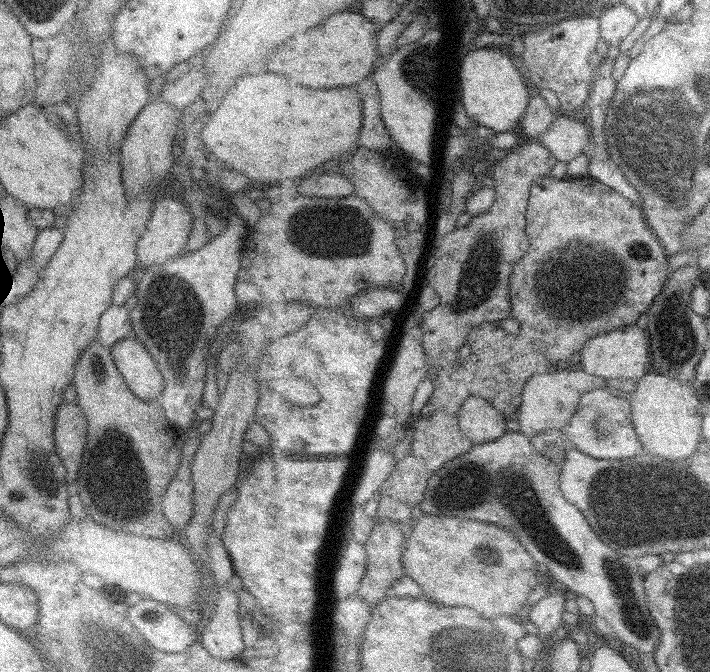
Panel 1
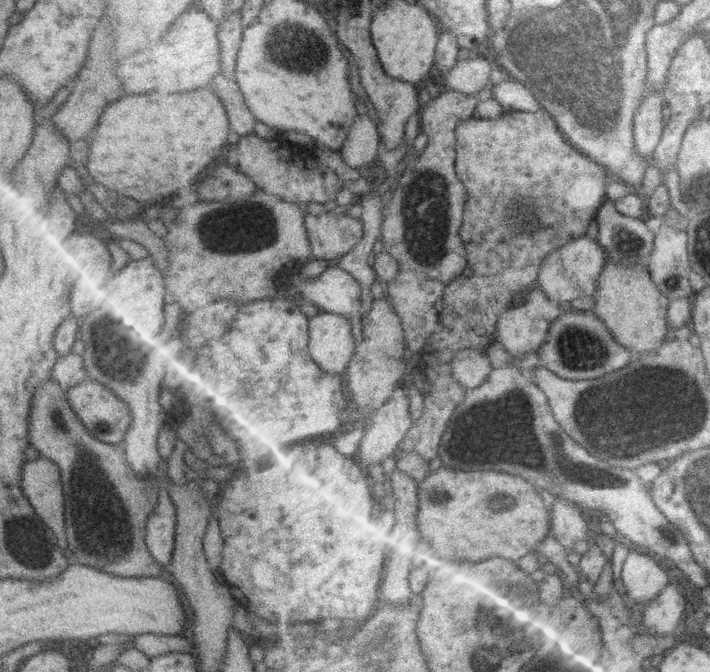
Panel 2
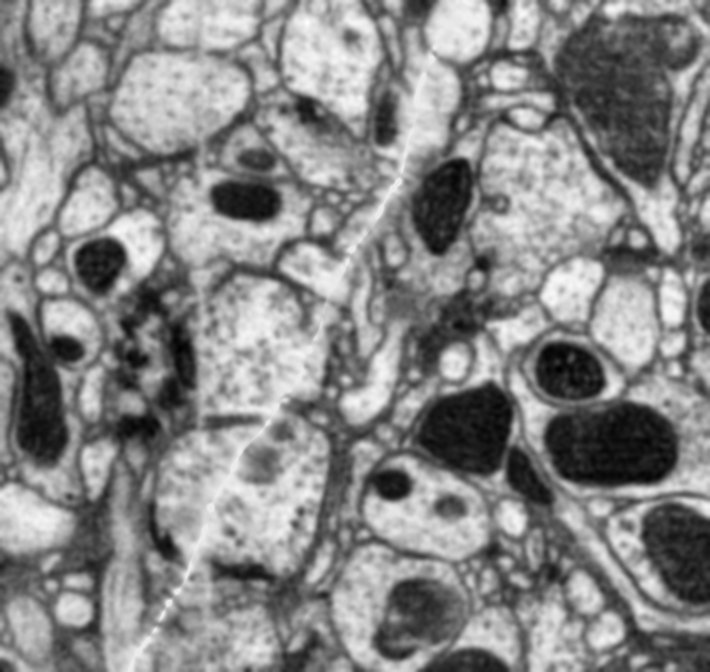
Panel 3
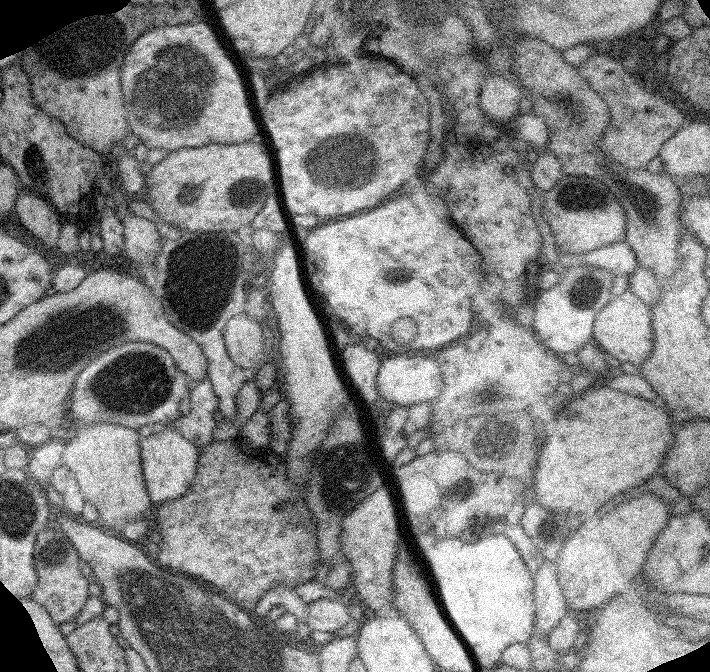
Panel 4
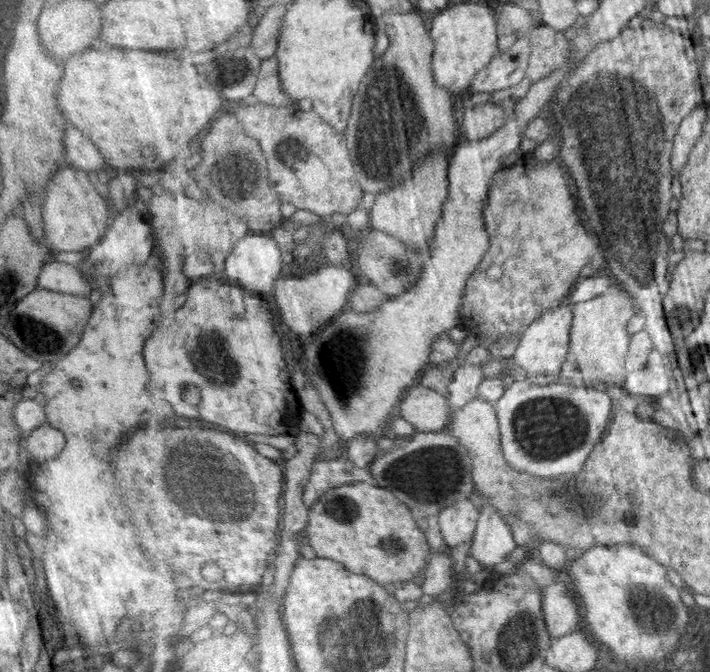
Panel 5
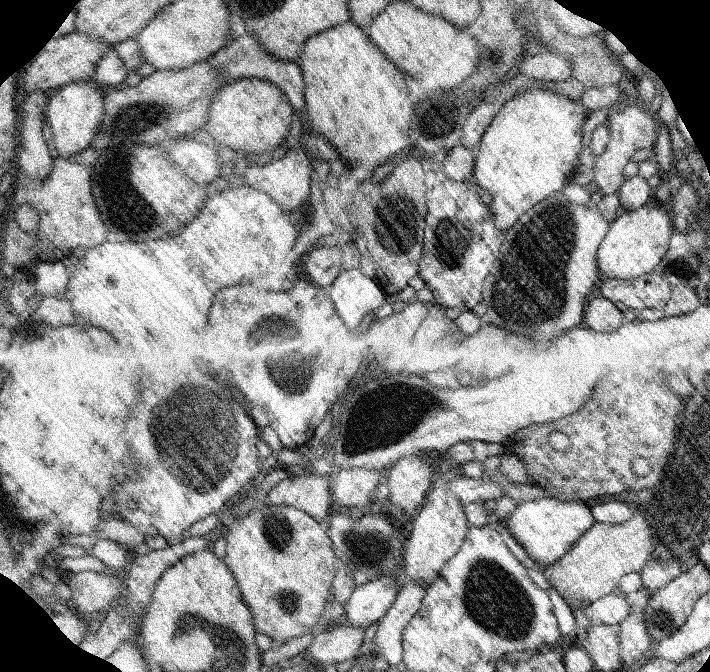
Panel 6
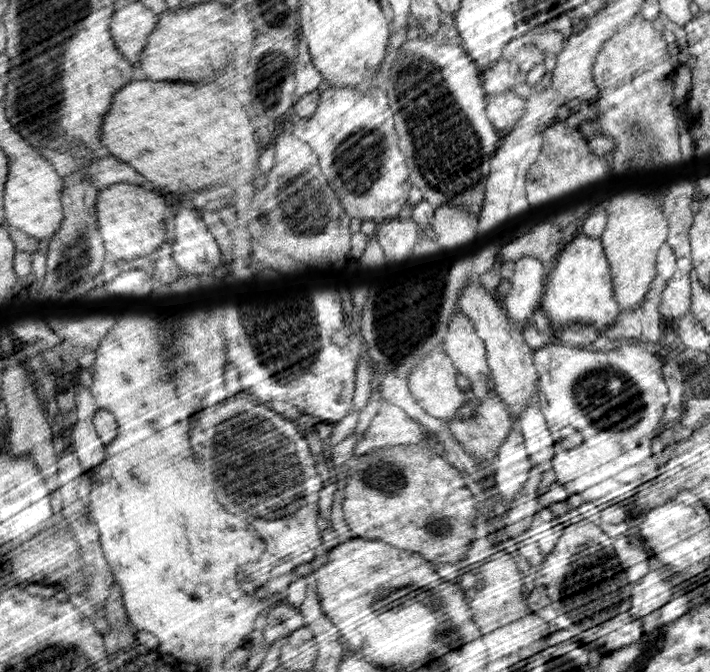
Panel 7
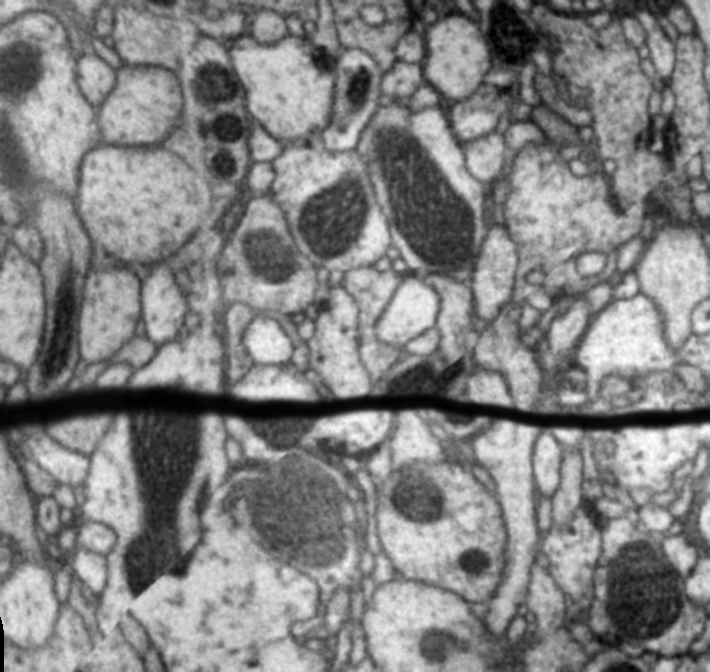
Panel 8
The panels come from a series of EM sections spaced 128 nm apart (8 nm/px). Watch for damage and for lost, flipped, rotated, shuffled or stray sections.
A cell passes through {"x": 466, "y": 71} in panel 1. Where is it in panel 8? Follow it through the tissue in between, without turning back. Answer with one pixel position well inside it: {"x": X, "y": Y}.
{"x": 459, "y": 57}

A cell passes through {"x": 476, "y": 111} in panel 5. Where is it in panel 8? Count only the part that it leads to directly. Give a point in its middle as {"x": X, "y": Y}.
{"x": 488, "y": 160}

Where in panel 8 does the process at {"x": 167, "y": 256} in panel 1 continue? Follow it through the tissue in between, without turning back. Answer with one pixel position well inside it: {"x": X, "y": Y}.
{"x": 110, "y": 310}

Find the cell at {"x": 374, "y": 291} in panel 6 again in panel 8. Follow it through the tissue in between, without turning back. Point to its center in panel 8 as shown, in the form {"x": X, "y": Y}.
{"x": 268, "y": 341}

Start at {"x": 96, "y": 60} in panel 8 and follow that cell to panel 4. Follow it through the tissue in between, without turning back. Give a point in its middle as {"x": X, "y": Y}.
{"x": 698, "y": 445}

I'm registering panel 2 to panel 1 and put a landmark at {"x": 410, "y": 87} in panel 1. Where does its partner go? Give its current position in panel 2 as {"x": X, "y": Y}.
{"x": 264, "y": 70}

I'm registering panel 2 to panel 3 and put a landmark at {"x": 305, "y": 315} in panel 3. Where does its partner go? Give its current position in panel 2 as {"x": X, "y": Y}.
{"x": 316, "y": 330}

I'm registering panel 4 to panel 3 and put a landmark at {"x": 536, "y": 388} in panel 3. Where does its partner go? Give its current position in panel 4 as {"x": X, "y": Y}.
{"x": 160, "y": 352}

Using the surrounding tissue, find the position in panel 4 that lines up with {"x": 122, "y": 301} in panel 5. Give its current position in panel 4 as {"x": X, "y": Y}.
{"x": 532, "y": 280}

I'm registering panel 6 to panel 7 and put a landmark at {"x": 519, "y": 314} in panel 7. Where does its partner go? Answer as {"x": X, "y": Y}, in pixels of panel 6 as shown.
{"x": 481, "y": 491}

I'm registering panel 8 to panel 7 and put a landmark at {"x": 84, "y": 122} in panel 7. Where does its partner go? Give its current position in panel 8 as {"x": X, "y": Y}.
{"x": 66, "y": 194}

